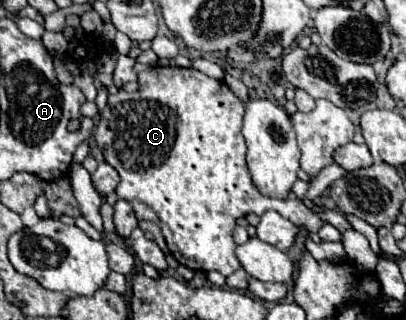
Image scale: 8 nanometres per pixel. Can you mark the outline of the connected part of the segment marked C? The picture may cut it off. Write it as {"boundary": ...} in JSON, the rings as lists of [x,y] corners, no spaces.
{"boundary":[[[165,66],[139,72],[137,80],[137,92],[129,94],[119,90],[117,94],[109,94],[107,106],[95,128],[95,142],[99,150],[121,178],[115,192],[133,206],[139,220],[151,220],[161,228],[167,248],[179,264],[197,272],[219,270],[229,276],[241,268],[235,258],[235,242],[231,236],[235,220],[249,212],[263,214],[267,210],[275,210],[289,220],[289,198],[271,200],[255,190],[245,164],[247,148],[241,134],[243,104],[223,80],[209,78],[195,68]]]}

